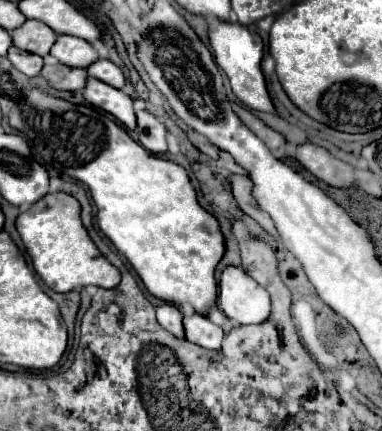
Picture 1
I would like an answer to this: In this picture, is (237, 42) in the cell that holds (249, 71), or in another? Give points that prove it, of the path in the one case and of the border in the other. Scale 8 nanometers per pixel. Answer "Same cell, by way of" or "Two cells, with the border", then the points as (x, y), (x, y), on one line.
Same cell, by way of (243, 64)

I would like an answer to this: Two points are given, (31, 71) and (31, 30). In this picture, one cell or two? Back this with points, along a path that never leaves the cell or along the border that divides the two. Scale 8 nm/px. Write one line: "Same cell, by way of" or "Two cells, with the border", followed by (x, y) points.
Two cells, with the border (13, 44), (16, 47), (18, 47), (18, 49), (22, 49), (22, 51), (35, 53), (36, 55), (42, 56), (44, 59), (46, 59)

